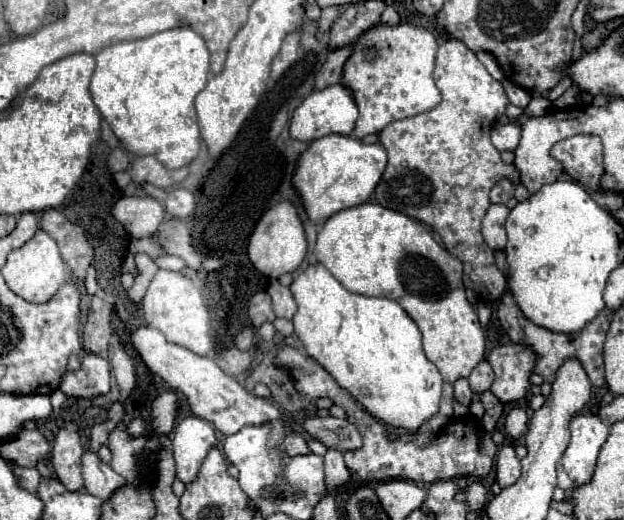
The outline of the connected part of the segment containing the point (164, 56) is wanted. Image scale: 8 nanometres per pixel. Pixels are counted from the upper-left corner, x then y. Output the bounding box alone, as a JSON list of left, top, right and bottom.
[89,25,209,169]

